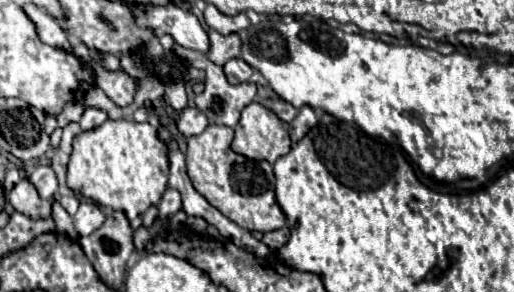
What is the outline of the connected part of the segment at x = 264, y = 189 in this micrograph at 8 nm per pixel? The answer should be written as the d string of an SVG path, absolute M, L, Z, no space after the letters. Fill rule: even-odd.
M207 126L203 134L191 136L187 140L187 174L195 190L207 198L211 206L215 206L223 216L233 220L245 230L279 230L285 226L285 214L275 202L273 186L269 184L265 172L259 164L243 160L239 154L231 150L233 128L229 126ZM239 180L239 182L237 182ZM249 180L253 180L249 186Z

